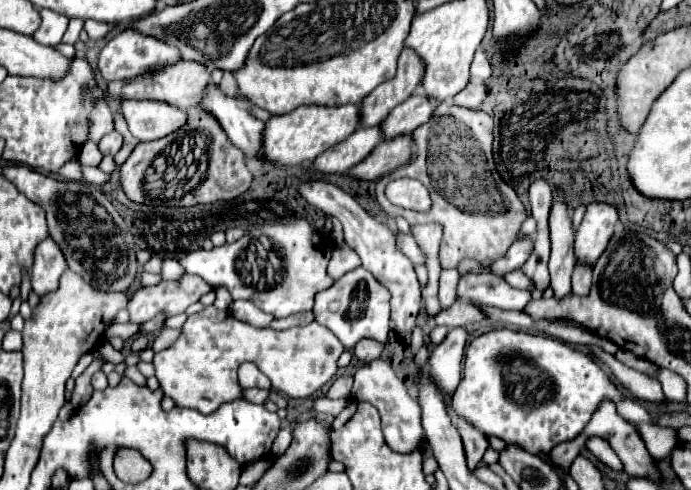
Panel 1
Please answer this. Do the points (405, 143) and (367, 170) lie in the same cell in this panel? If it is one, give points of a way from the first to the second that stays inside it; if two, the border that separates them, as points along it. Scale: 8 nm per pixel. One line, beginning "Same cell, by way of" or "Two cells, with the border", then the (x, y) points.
Same cell, by way of (384, 156)

